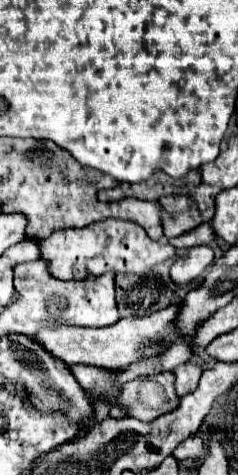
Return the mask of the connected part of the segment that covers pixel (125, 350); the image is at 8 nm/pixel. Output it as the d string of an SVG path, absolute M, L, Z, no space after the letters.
M168 306L160 312L154 312L152 316L146 318L122 318L122 322L116 322L114 326L106 326L106 328L98 328L98 330L82 330L78 326L58 326L58 328L46 328L46 330L38 330L32 340L38 342L48 354L52 354L54 358L66 362L66 364L90 364L90 366L98 366L104 370L114 370L114 368L122 368L128 366L132 362L136 362L142 356L150 356L156 354L156 346L154 348L144 348L144 340L154 338L154 336L164 336L164 344L158 346L158 350L164 350L168 346L168 342L172 342L176 338L176 334L172 334L172 322L176 318L178 306Z

